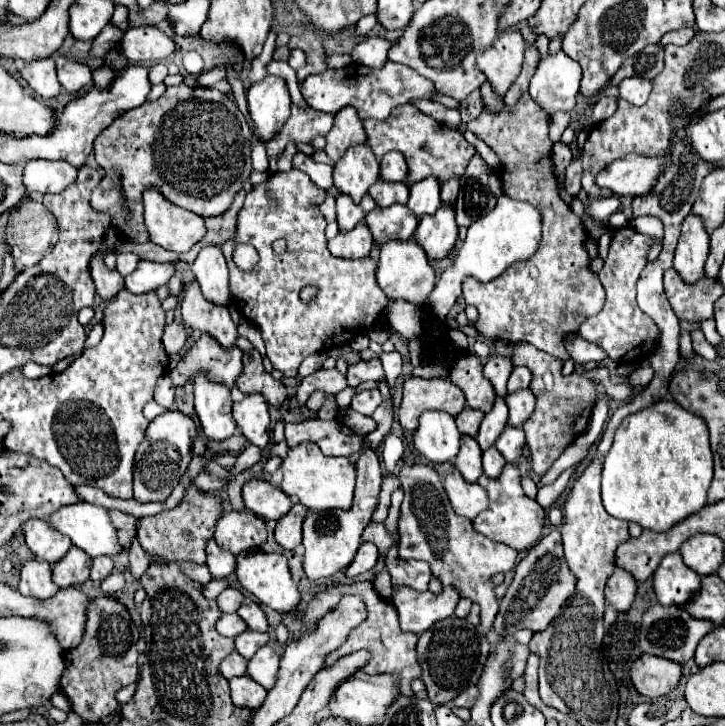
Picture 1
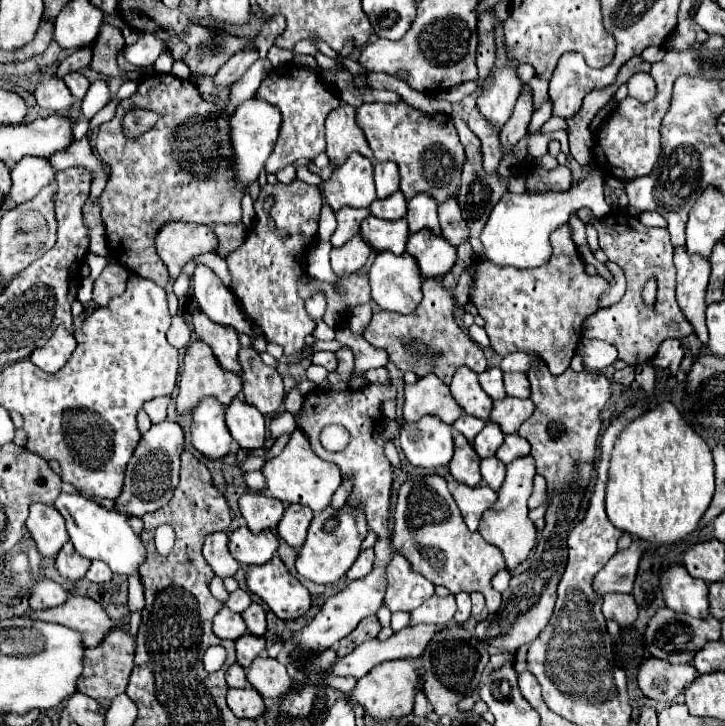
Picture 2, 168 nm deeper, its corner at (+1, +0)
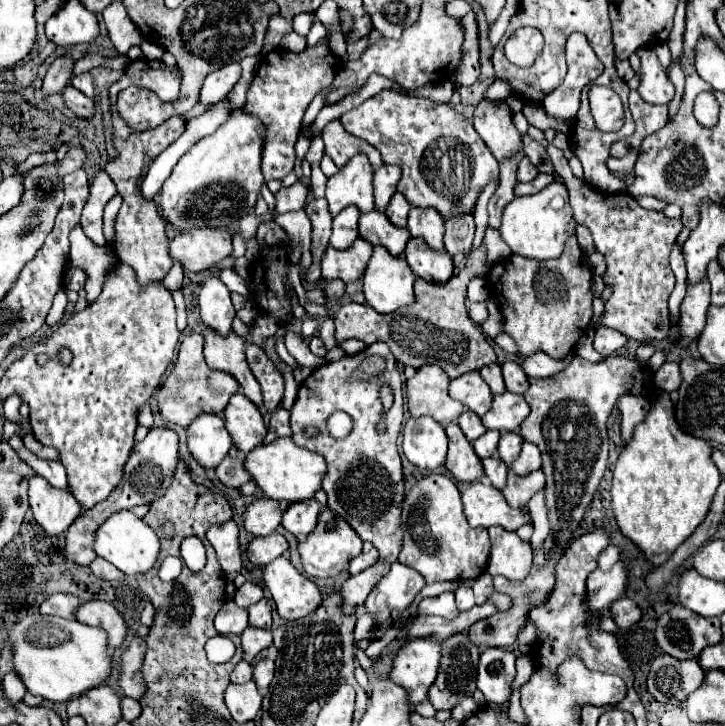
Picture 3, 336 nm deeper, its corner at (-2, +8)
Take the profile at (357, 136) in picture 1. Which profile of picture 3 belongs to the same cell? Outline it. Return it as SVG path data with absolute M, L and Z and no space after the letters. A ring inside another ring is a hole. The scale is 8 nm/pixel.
M332 121L324 127L322 135L324 145L326 145L326 155L336 163L336 167L344 167L354 155L364 153L370 159L370 165L376 169L382 165L382 157L376 149L372 149L370 143L350 135L340 121Z

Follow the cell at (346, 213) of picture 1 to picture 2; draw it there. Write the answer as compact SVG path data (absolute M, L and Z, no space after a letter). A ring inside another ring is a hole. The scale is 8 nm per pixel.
M341 207L341 211L337 211L337 229L331 237L331 245L333 247L341 247L343 243L347 243L353 235L359 233L359 225L361 221L369 215L369 209L353 209L353 207Z

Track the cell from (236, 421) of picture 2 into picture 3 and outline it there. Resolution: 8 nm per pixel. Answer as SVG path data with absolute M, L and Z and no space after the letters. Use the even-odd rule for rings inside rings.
M242 393L230 397L224 411L224 421L234 447L242 453L250 453L254 447L258 447L266 435L266 425L258 407Z

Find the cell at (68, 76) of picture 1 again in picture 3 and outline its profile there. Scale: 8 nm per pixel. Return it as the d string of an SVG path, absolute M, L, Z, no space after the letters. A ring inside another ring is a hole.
M82 73L82 75L74 77L74 79L72 79L72 85L74 85L78 91L82 91L84 95L88 95L88 97L96 97L96 89L94 89L92 75L90 75L90 73Z

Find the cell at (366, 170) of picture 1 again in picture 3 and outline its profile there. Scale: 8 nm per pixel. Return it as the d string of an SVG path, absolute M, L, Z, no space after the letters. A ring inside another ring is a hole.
M366 155L352 157L334 177L328 179L326 185L326 201L328 211L336 217L342 209L354 205L358 211L368 213L374 209L374 195L372 195L372 167Z

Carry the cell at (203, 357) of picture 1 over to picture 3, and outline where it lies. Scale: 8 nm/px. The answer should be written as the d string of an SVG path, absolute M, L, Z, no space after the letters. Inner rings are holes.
M188 335L184 337L184 341L180 343L180 351L178 351L178 359L174 361L174 369L170 371L170 375L166 375L166 379L160 385L158 391L158 413L166 423L174 423L180 427L188 427L198 415L202 413L214 413L214 415L222 415L228 399L238 391L238 383L236 379L232 379L232 375L220 373L220 371L212 371L202 355L202 345L204 345L204 337L202 335Z

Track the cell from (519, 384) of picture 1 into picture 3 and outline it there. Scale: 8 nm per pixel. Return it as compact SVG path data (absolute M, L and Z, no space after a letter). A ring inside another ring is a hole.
M506 361L502 365L502 377L504 377L506 389L510 393L520 393L522 395L528 389L528 377L526 377L524 369L514 361Z

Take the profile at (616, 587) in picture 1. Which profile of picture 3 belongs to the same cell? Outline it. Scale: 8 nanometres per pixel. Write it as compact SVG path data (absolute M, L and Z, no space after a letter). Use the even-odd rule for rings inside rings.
M622 597L622 599L618 599L616 603L610 605L610 617L618 625L618 629L628 629L630 625L634 625L634 623L640 621L642 613L640 613L638 605L632 599Z

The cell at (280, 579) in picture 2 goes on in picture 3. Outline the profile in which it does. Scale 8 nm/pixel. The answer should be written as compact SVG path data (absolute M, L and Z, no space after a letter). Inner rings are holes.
M278 557L264 567L264 581L272 593L276 611L284 621L306 617L322 603L320 589L298 573L286 557Z

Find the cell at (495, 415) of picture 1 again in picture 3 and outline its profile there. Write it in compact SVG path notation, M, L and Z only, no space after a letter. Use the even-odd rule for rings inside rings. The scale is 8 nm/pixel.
M486 431L486 435L482 435L480 439L476 439L472 443L472 447L474 447L474 451L476 451L476 455L480 459L486 459L486 457L490 457L490 455L496 453L498 439L500 439L500 433L498 431Z

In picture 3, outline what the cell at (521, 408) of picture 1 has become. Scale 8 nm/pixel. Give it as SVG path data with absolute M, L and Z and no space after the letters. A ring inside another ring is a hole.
M502 393L494 395L492 399L492 409L482 417L482 423L486 429L496 429L500 433L506 431L518 431L520 423L528 417L530 407L524 401L522 395L516 393Z

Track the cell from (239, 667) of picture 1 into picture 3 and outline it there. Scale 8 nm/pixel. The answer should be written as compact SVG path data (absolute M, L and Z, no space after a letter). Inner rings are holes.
M240 661L232 671L232 683L248 683L252 681L252 667L248 661Z

